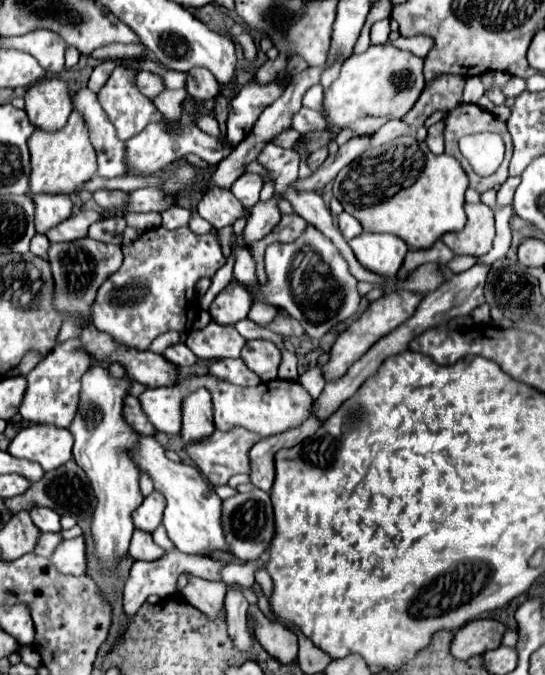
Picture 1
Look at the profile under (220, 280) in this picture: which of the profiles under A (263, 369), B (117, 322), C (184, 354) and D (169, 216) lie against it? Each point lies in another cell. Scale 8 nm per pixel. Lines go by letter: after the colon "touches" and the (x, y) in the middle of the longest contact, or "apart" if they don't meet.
A: apart
B: touches (219, 268)
C: apart
D: apart

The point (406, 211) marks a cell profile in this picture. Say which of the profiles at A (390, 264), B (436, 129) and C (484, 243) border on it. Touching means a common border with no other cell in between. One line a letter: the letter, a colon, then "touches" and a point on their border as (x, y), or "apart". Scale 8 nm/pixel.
A: touches (391, 234)
B: touches (430, 150)
C: touches (458, 230)

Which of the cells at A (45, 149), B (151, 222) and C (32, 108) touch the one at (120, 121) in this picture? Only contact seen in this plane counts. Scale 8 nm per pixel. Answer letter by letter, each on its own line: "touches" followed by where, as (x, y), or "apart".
A: apart
B: apart
C: apart

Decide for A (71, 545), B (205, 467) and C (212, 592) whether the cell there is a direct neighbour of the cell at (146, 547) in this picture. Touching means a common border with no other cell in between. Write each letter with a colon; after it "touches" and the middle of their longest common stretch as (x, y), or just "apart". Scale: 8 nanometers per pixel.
A: apart
B: apart
C: apart

